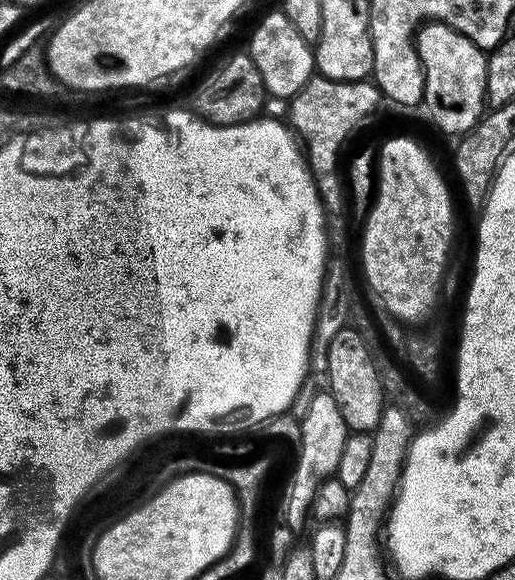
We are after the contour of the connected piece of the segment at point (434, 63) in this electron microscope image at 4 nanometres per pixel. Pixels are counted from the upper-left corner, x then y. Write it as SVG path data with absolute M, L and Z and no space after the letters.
M425 22L416 29L413 35L415 57L419 60L419 67L423 70L423 101L422 109L427 109L431 122L443 134L462 136L468 134L477 125L485 113L487 93L485 80L487 79L487 54L480 50L456 30L450 30L443 22Z

